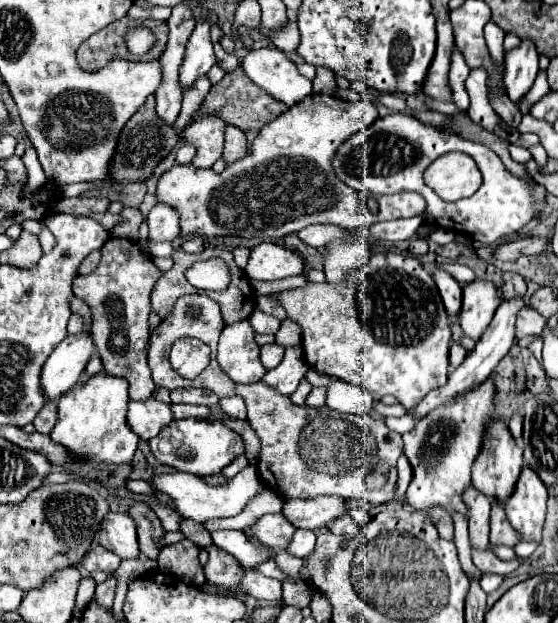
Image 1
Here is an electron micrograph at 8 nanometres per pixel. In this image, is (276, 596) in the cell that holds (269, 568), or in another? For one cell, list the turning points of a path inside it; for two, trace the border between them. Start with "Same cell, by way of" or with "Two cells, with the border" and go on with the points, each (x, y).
Two cells, with the border (256, 569), (258, 572), (260, 572), (260, 574), (263, 574), (268, 578), (275, 578), (276, 580), (283, 581)

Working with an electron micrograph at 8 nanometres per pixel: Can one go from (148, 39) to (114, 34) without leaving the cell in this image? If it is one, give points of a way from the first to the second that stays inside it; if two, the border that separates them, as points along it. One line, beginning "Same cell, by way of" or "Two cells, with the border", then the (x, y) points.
Two cells, with the border (139, 56), (134, 55), (129, 51), (125, 43), (125, 35), (131, 29), (135, 29), (136, 27), (142, 26)

